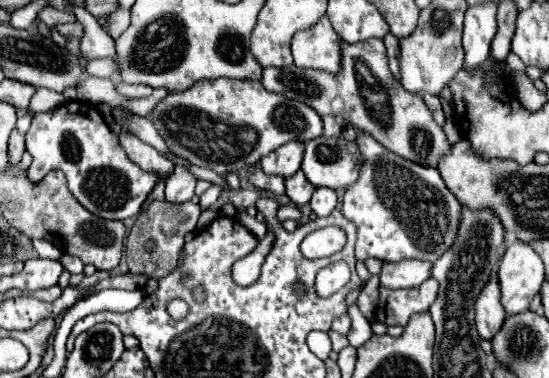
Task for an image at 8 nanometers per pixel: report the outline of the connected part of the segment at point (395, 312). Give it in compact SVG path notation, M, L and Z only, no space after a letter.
M430 277L416 289L380 287L376 319L386 325L406 325L412 315L426 313L438 297L438 281Z

